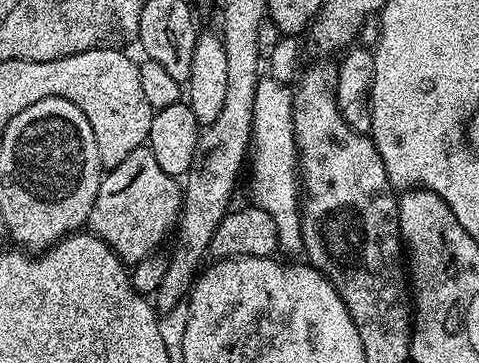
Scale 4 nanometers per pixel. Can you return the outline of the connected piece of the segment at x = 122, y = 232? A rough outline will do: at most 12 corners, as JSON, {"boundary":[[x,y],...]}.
{"boundary":[[147,145],[101,178],[87,226],[126,265],[161,250],[182,187]]}

